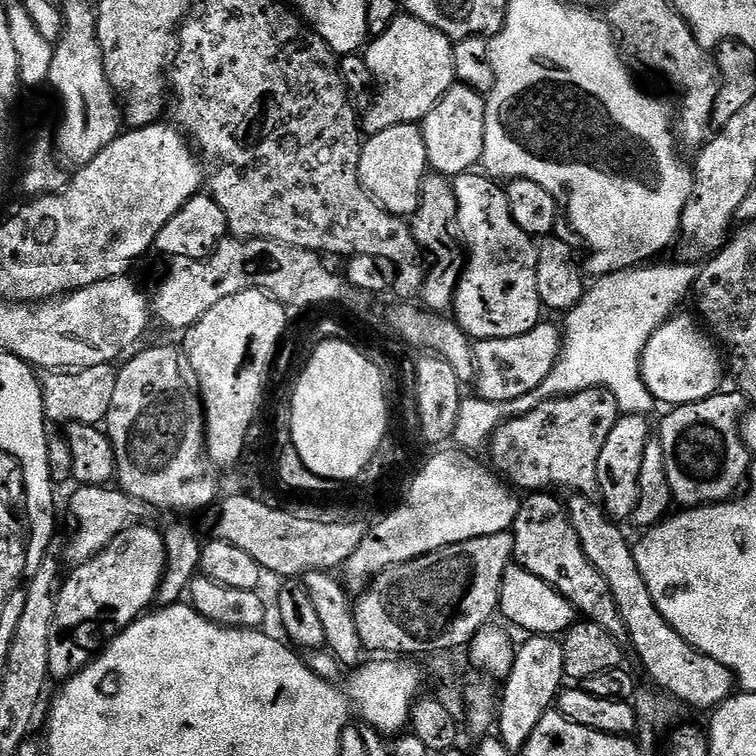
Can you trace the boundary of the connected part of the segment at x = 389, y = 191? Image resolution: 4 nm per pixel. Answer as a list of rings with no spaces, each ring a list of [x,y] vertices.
[[[419,123],[390,126],[390,130],[382,130],[363,141],[360,150],[360,183],[364,185],[369,196],[391,216],[411,217],[416,207],[420,205],[420,187],[424,185],[424,178],[429,172],[426,142],[420,133]]]

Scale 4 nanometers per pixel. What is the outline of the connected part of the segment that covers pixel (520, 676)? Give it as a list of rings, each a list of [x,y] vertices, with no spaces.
[[[529,635],[524,645],[517,647],[512,661],[512,673],[502,684],[502,695],[498,700],[498,735],[506,750],[513,754],[520,753],[530,742],[530,734],[534,734],[534,726],[542,722],[542,718],[557,703],[558,697],[565,687],[566,654],[564,645],[555,636]]]

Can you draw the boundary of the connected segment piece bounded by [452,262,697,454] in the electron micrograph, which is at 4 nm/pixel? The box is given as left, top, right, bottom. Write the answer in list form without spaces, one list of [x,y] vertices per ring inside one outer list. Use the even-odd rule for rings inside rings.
[[[648,262],[643,266],[609,271],[593,283],[596,284],[593,288],[591,285],[585,291],[583,298],[563,317],[560,357],[538,390],[530,390],[530,394],[522,394],[522,398],[514,398],[510,402],[481,400],[476,394],[465,398],[460,404],[458,426],[452,435],[455,447],[467,453],[479,453],[479,448],[489,447],[492,435],[507,420],[530,414],[530,410],[546,400],[573,396],[591,388],[610,390],[610,394],[618,398],[621,413],[648,416],[654,401],[646,382],[640,376],[646,342],[650,342],[655,332],[672,319],[679,309],[676,307],[687,296],[689,299],[697,277],[691,263],[656,263]]]

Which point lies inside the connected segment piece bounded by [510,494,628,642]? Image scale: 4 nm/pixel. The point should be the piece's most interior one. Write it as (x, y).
(547, 545)

